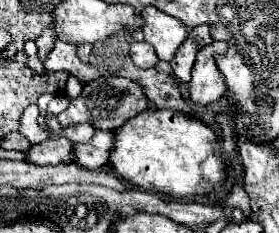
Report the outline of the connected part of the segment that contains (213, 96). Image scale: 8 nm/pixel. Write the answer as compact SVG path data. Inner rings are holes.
M213 42L197 52L197 60L189 80L189 98L195 104L211 104L217 102L225 94L225 80L215 64L213 52L225 52L225 42Z

